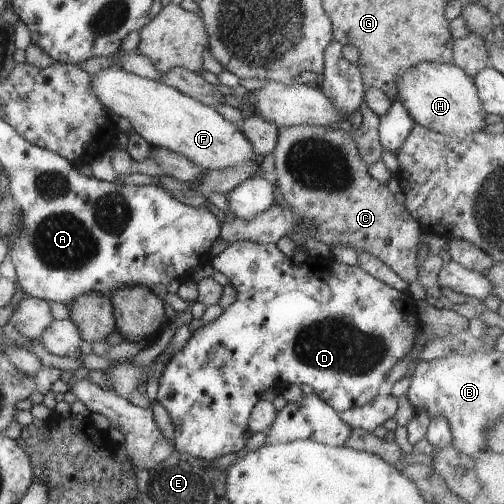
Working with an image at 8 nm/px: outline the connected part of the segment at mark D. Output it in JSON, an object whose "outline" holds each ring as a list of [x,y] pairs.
{"outline":[[[241,240],[228,245],[223,252],[218,254],[210,262],[214,270],[222,272],[228,280],[229,284],[237,290],[237,300],[230,304],[228,308],[222,310],[222,314],[209,323],[202,325],[196,329],[186,346],[182,350],[176,351],[167,362],[162,376],[159,380],[157,401],[168,410],[175,428],[173,437],[175,450],[179,454],[190,454],[202,460],[216,460],[224,454],[230,452],[236,453],[243,451],[248,440],[252,438],[253,433],[250,432],[248,422],[251,418],[252,408],[259,401],[259,394],[266,392],[268,388],[280,388],[280,382],[284,384],[306,384],[314,390],[314,394],[331,406],[336,412],[344,412],[348,409],[360,407],[370,400],[374,400],[380,394],[380,386],[386,382],[388,374],[392,372],[394,364],[408,357],[413,345],[416,344],[418,330],[418,320],[416,318],[417,303],[412,304],[412,298],[407,291],[400,292],[386,285],[380,279],[366,273],[358,265],[349,266],[336,261],[332,257],[309,259],[309,261],[293,264],[294,260],[282,253],[274,243],[257,243]]]}

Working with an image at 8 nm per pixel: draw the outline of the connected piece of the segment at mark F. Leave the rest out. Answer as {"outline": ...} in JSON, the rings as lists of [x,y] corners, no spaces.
{"outline":[[[102,68],[96,76],[90,77],[90,91],[96,94],[106,111],[126,118],[152,147],[167,148],[204,170],[224,170],[244,162],[261,161],[250,141],[234,123],[224,119],[214,107],[206,106],[166,84],[125,69]]]}

